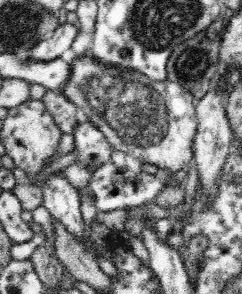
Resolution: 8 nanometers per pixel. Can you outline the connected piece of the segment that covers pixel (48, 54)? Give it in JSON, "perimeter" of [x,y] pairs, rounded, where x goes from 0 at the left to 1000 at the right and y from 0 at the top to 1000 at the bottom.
{"perimeter":[[[277,78],[240,85],[207,129],[174,129],[140,156],[124,156],[107,190],[83,204],[182,211],[248,197],[289,163],[289,150],[306,143],[314,109],[322,109],[314,85]]]}

